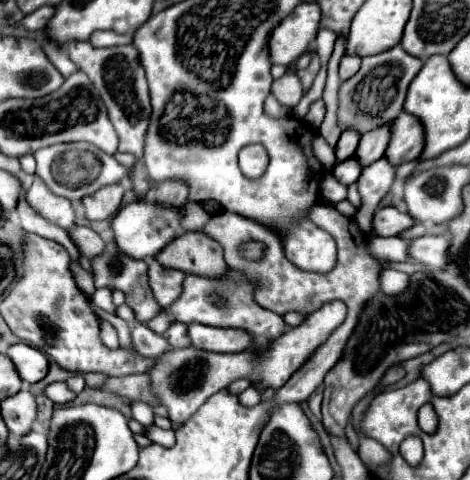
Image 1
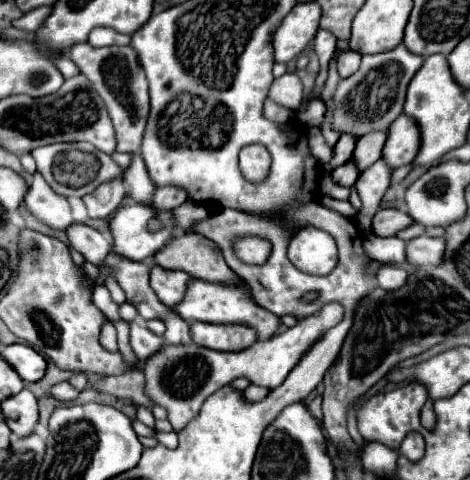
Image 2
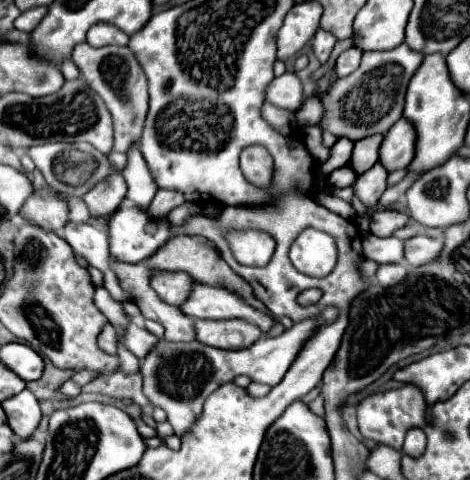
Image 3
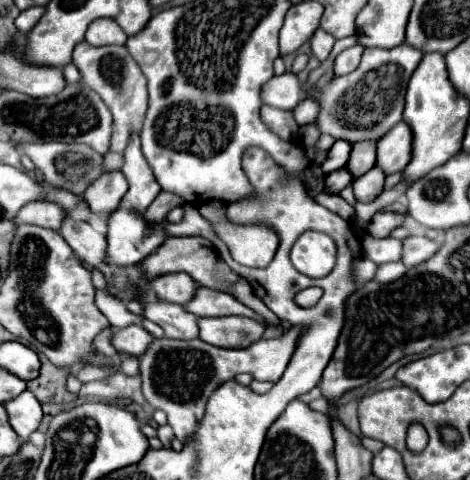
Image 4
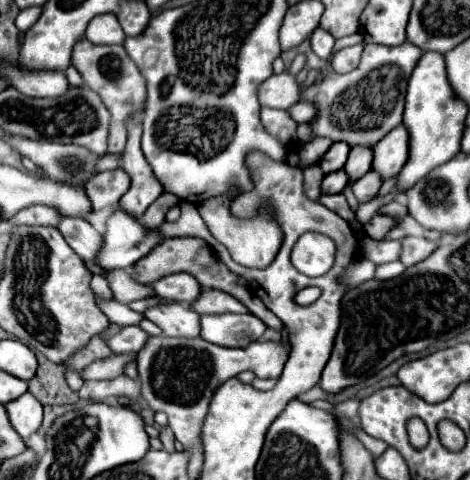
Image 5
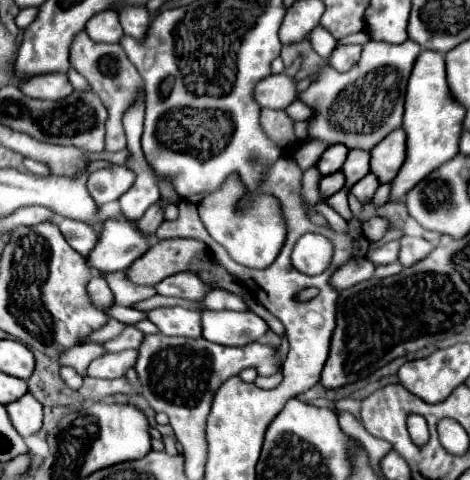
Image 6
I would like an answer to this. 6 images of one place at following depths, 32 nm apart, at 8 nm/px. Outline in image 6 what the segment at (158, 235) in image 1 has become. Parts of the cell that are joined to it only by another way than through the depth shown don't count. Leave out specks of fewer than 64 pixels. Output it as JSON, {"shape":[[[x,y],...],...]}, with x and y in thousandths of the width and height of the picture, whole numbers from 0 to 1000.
{"shape":[[[243,450],[221,463],[221,479],[213,483],[213,496],[183,546],[213,571],[255,567],[298,538],[319,508],[323,500],[306,500],[277,458],[264,458],[264,450]]]}

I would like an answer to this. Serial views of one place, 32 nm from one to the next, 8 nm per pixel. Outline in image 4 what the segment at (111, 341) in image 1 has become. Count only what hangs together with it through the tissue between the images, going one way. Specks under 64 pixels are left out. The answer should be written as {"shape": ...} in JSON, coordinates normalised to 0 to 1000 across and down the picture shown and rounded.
{"shape":[[[226,683],[226,688],[217,688],[204,704],[200,704],[200,717],[196,717],[196,725],[200,725],[200,733],[204,738],[217,738],[217,742],[234,742],[238,738],[238,717],[234,717],[234,700],[238,700],[238,683]]]}

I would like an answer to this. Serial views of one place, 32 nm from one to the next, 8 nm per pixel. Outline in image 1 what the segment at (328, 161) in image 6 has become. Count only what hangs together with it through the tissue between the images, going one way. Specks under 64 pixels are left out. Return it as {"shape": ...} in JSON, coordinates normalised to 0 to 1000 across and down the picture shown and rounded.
{"shape":[[[728,275],[719,300],[715,300],[715,342],[740,333],[753,325],[753,313],[757,313],[757,300],[762,300],[766,283],[757,283],[757,275]]]}

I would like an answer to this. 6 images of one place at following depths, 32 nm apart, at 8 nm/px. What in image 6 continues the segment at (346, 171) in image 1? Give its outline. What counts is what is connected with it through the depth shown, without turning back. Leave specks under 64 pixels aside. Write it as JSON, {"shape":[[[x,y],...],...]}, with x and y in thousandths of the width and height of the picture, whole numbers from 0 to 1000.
{"shape":[[[715,358],[715,363],[698,363],[698,367],[685,367],[681,375],[681,408],[685,413],[702,413],[706,404],[715,404],[732,383],[732,363]]]}

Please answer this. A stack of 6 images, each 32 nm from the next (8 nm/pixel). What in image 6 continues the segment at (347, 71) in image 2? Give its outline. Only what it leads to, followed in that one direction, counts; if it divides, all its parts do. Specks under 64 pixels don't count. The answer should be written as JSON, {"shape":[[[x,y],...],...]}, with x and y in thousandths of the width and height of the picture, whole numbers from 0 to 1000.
{"shape":[[[762,92],[715,96],[711,108],[702,113],[698,129],[702,129],[715,146],[732,150],[732,146],[740,146],[740,142],[749,142],[749,138],[757,133],[757,125],[766,121],[766,104],[770,104],[770,96],[762,96]]]}

